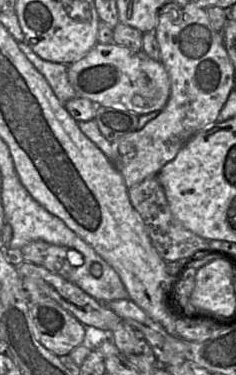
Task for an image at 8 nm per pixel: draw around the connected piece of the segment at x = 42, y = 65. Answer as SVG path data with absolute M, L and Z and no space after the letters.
M18 42L18 46L34 67L46 78L63 105L77 96L68 79L68 65L42 59L25 42Z

